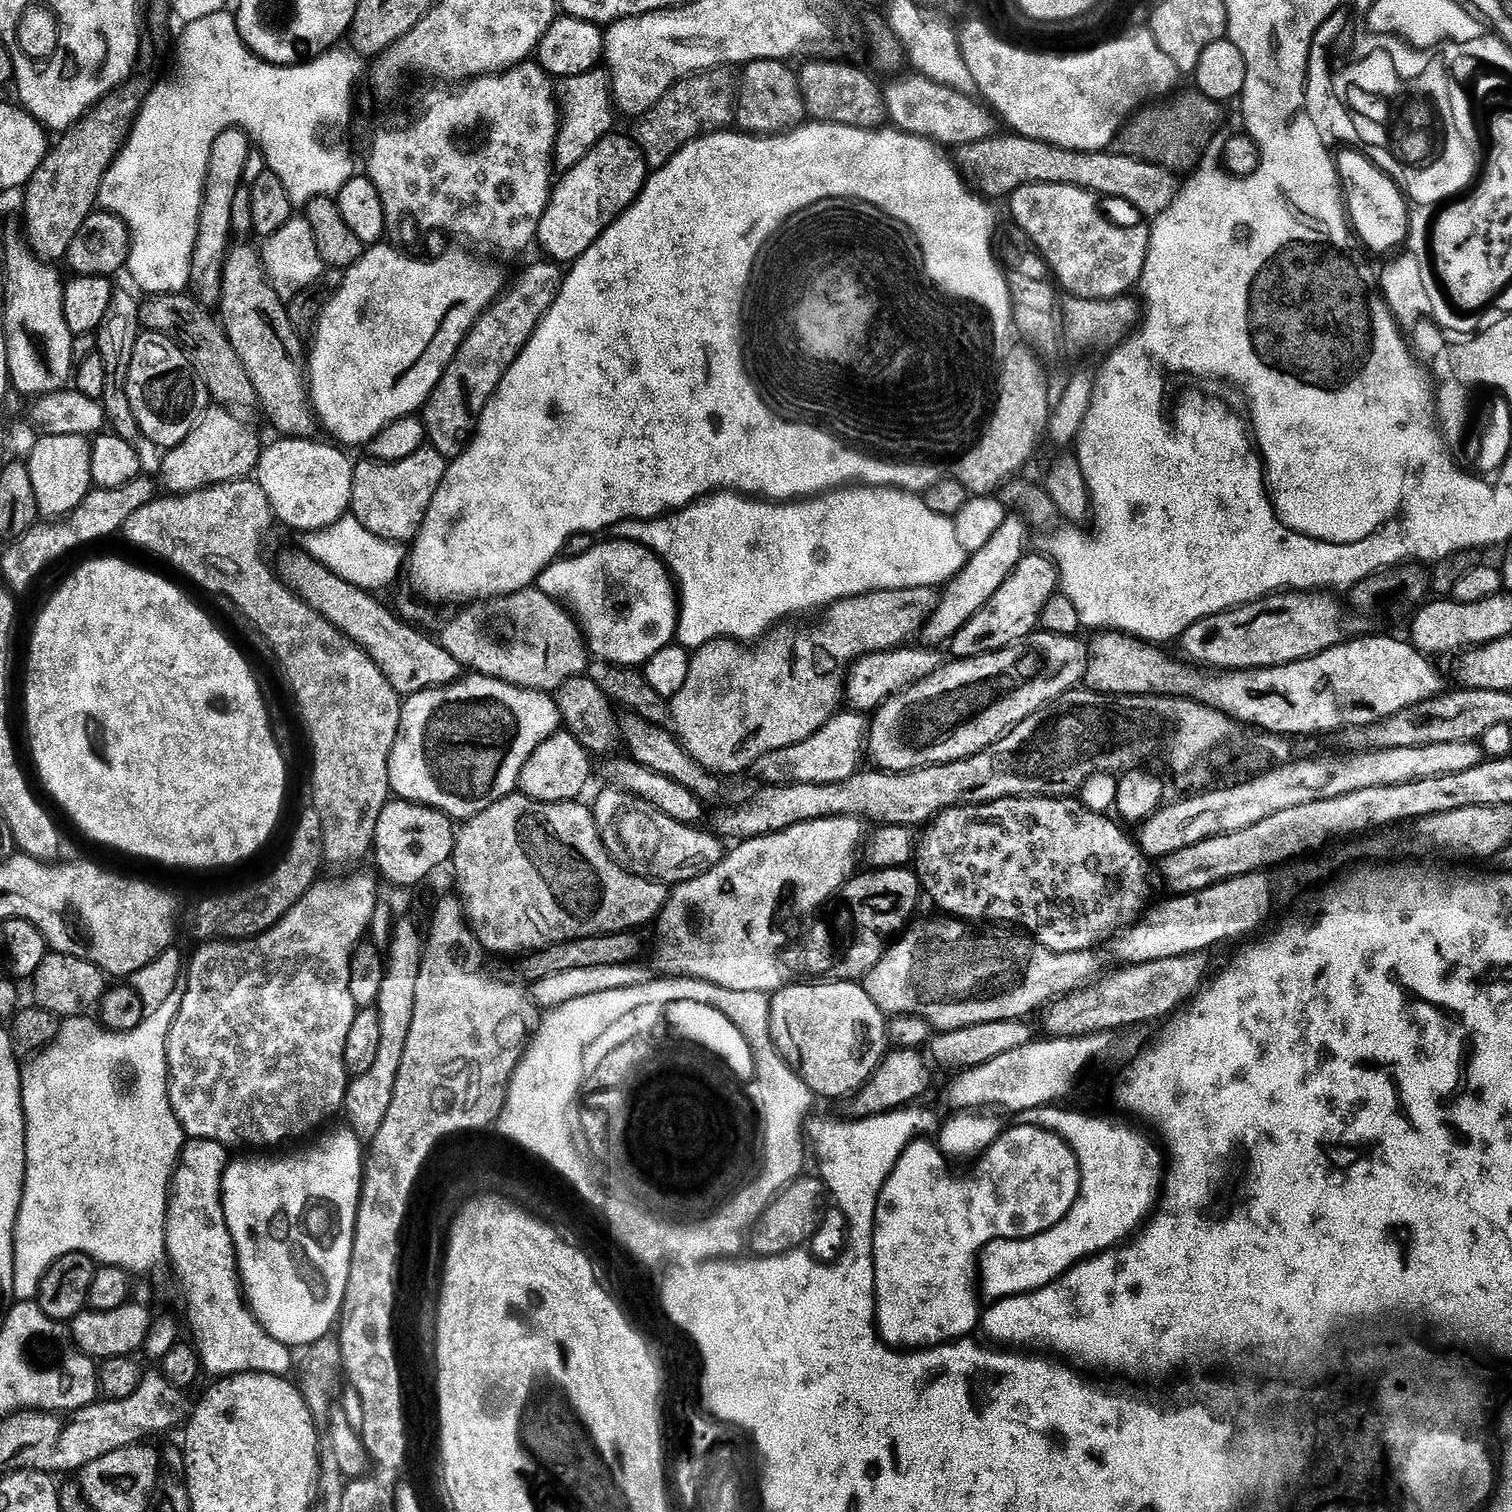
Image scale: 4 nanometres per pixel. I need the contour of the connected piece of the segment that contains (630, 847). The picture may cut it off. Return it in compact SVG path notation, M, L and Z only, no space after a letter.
M611 786L602 788L596 796L596 804L591 805L592 817L596 820L604 848L611 854L612 861L619 864L621 868L627 868L635 876L675 886L698 878L704 872L708 872L712 867L723 862L726 847L724 848L725 841L719 835L711 831L710 833L703 832L700 826L693 826L691 823L676 821L668 817L663 810L655 808L650 802L644 801L633 793Z

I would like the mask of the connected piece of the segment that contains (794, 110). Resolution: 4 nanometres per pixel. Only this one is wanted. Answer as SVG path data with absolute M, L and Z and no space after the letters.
M754 60L743 69L744 81L738 84L738 103L734 109L734 124L741 133L771 138L799 128L806 120L804 95L800 92L800 77L778 60Z

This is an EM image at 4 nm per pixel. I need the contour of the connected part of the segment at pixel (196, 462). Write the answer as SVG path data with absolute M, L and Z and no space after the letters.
M210 406L200 416L196 427L190 430L190 434L182 443L167 453L164 460L164 484L167 491L172 494L196 492L199 488L207 488L213 484L228 484L232 480L243 480L251 477L260 463L262 443L260 436L244 420L235 416L235 411L224 406Z

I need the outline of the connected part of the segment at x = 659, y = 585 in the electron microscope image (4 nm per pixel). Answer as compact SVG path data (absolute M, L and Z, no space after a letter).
M609 538L605 544L596 544L589 552L584 552L581 556L576 556L573 560L564 560L565 558L557 559L555 562L548 565L538 577L538 587L551 600L557 600L558 603L564 605L569 613L574 617L577 624L580 625L580 630L584 634L585 641L588 646L589 653L597 660L609 660L612 664L622 664L625 666L643 666L654 654L658 654L658 650L667 648L673 643L674 637L678 632L678 588L674 583L674 577L668 571L667 564L660 559L656 553L652 552L644 544L637 544L635 540L618 540Z

